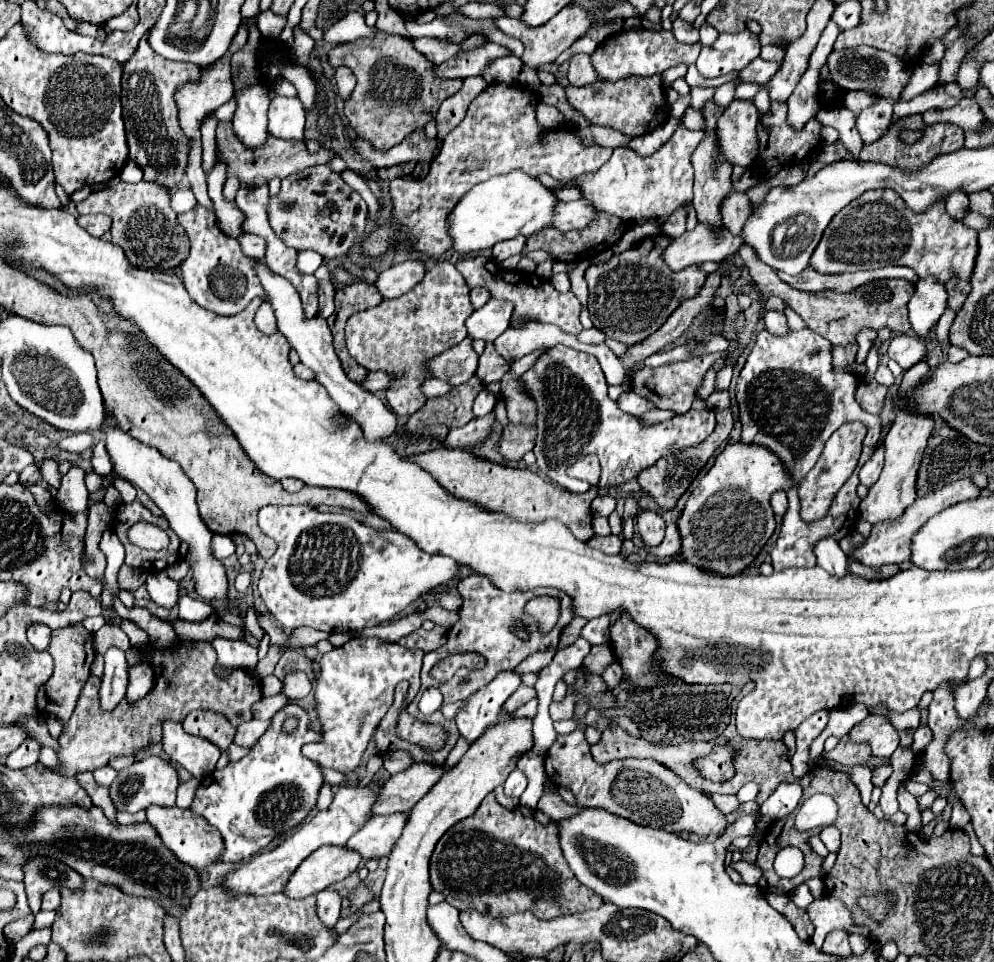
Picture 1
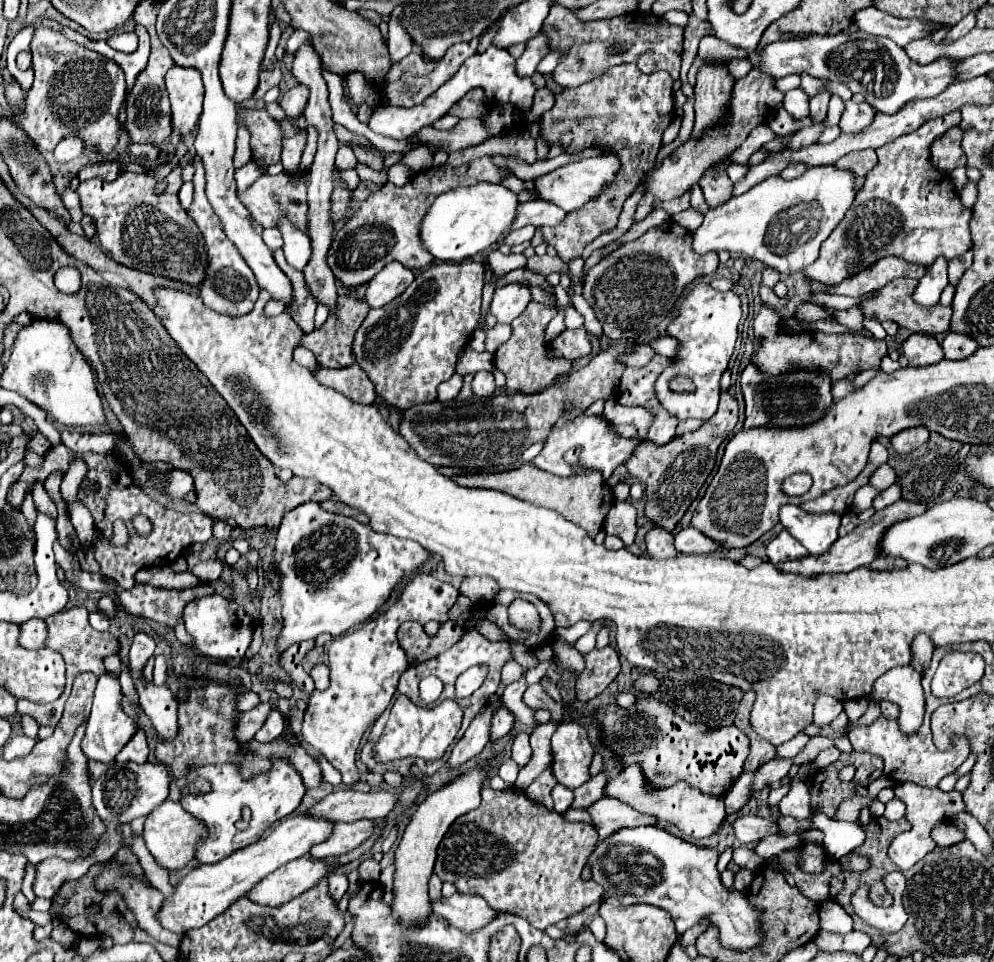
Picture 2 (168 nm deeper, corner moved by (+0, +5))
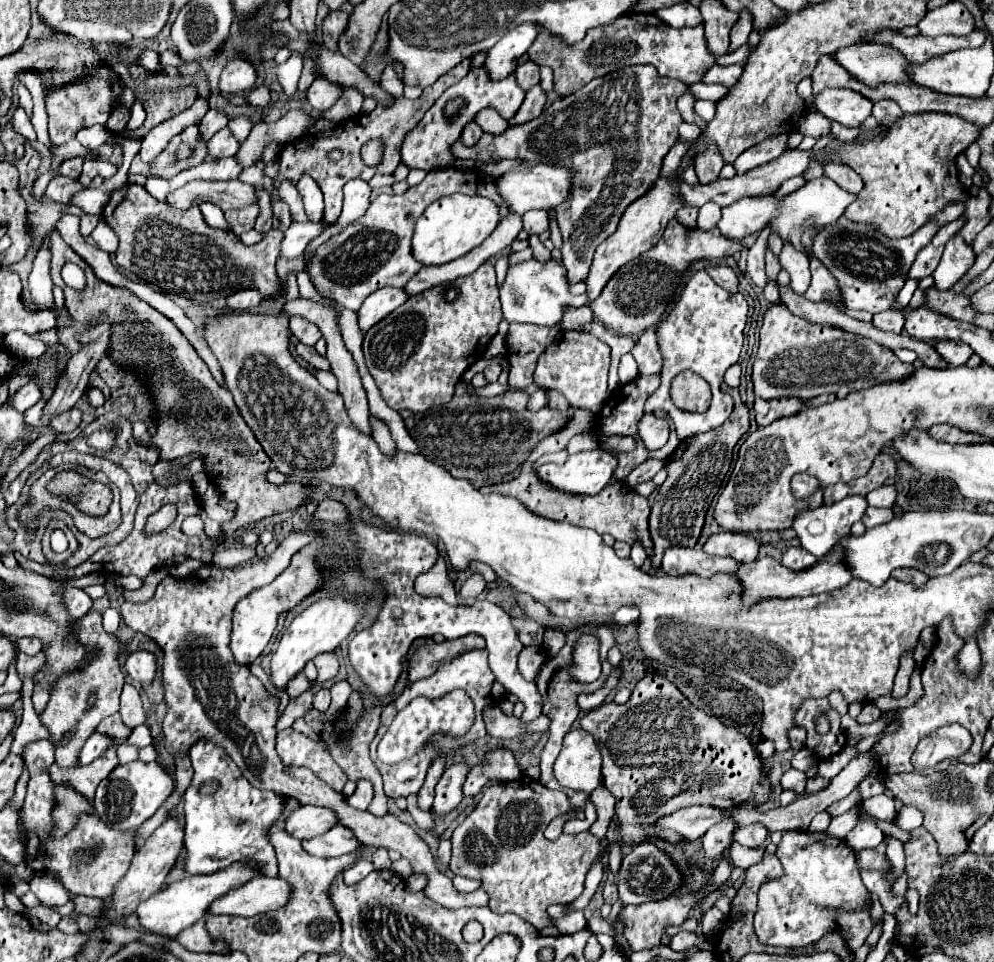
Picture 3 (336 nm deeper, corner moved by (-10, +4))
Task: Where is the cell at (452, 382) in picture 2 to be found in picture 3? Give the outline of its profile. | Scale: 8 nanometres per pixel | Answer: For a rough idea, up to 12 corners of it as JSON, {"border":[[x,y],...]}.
{"border":[[490,383],[482,389],[468,385],[470,393],[496,397],[508,391],[508,385]]}

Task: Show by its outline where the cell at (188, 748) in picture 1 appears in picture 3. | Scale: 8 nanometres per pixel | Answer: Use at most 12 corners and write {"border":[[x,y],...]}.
{"border":[[130,651],[126,673],[140,683],[152,683],[156,657],[148,651]]}

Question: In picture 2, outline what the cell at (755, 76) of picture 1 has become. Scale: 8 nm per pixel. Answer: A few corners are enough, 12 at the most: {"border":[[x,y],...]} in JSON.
{"border":[[864,32],[772,42],[772,78],[842,82],[884,114],[956,82],[956,60],[920,66]]}

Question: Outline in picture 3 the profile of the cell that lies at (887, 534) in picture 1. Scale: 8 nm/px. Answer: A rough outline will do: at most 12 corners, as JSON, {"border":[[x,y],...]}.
{"border":[[842,553],[806,571],[772,557],[736,571],[744,607],[834,591],[852,581]]}

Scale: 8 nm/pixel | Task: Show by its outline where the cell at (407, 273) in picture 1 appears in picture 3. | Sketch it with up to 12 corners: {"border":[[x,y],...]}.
{"border":[[382,287],[358,311],[360,331],[380,323],[408,295]]}

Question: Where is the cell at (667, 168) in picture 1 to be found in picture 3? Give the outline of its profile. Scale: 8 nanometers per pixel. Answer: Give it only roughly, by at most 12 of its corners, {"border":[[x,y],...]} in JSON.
{"border":[[518,163],[496,179],[510,211],[552,209],[568,197],[572,173]]}

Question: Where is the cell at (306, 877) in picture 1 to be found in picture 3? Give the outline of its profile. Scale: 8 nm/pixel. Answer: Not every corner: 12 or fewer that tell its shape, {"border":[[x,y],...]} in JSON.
{"border":[[256,877],[210,903],[210,915],[254,917],[286,905],[282,877]]}

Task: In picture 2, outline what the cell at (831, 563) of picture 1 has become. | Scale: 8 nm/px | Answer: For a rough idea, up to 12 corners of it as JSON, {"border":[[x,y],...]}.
{"border":[[784,504],[780,522],[810,554],[838,538],[840,516]]}

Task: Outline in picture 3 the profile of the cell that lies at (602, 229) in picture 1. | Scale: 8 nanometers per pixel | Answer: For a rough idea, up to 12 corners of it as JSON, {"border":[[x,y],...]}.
{"border":[[592,79],[480,161],[574,171],[556,207],[570,285],[678,141],[686,85]]}

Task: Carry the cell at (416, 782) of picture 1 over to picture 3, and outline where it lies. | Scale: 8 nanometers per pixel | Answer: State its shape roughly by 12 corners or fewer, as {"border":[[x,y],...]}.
{"border":[[304,805],[286,817],[284,829],[312,839],[336,825],[334,811]]}

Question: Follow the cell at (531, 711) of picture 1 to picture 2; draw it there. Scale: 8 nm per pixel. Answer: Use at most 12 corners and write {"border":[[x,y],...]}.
{"border":[[506,706],[498,708],[492,720],[492,740],[502,738],[516,724]]}

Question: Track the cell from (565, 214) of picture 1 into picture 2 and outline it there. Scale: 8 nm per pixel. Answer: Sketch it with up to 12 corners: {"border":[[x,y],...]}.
{"border":[[540,198],[520,204],[512,230],[564,222],[566,210]]}

